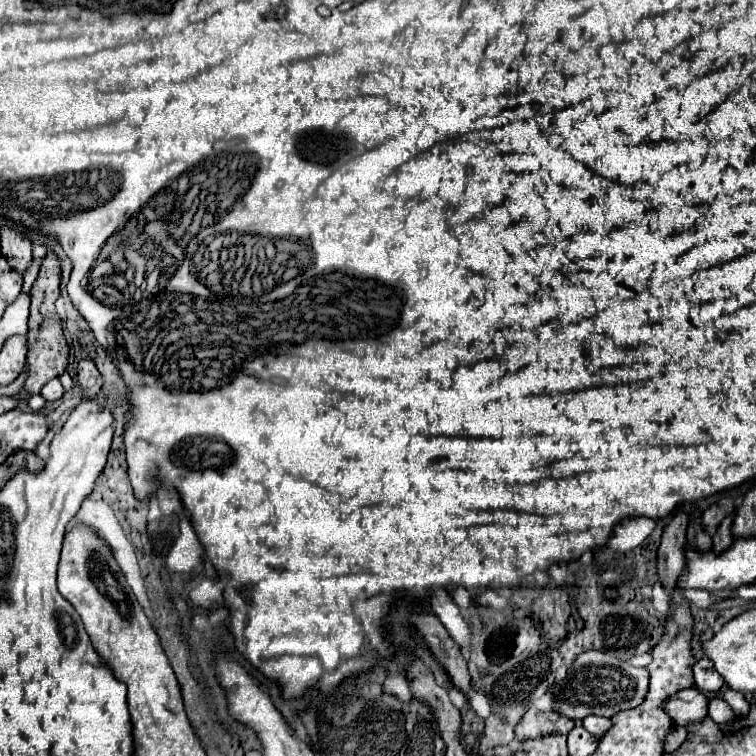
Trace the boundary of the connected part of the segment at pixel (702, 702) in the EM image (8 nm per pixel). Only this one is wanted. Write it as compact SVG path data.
M697 688L679 690L673 698L667 700L665 712L673 718L677 726L689 726L705 720L709 708L709 698Z

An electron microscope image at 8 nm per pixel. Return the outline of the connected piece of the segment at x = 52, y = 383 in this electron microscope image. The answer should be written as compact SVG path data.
M57 378L49 380L49 382L43 386L41 396L43 396L47 402L55 402L55 400L59 400L59 398L63 396L63 386L61 386L61 382L59 382Z

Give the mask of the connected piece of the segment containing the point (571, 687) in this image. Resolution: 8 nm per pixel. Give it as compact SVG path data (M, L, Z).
M589 650L583 652L567 670L563 684L553 684L549 690L555 696L555 710L573 720L585 716L605 716L611 718L621 710L635 708L643 702L649 686L649 674L645 668L635 668L629 662L621 662L609 654Z

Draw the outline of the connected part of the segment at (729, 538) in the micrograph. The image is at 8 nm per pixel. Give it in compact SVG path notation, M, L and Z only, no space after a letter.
M732 513L725 517L719 527L716 529L712 536L712 550L715 554L720 554L725 551L727 546L730 546L734 540L731 526L733 524L735 513Z

